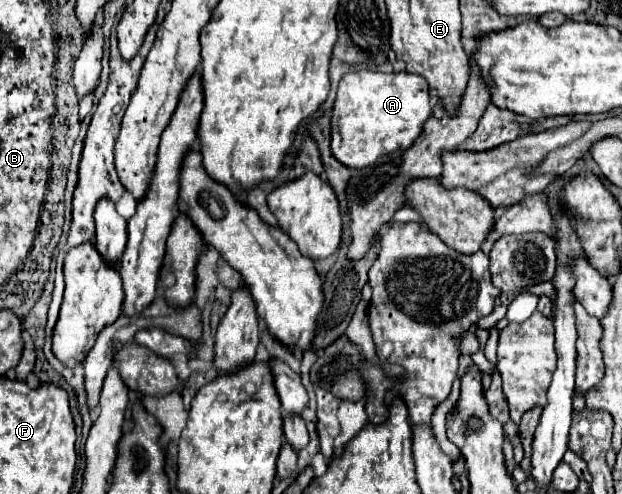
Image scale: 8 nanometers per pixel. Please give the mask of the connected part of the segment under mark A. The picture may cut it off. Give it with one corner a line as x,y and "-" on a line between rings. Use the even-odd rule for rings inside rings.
346,73
338,85
332,115
332,153
348,167
372,165
386,153
404,151
420,137
430,117
428,83
412,73

